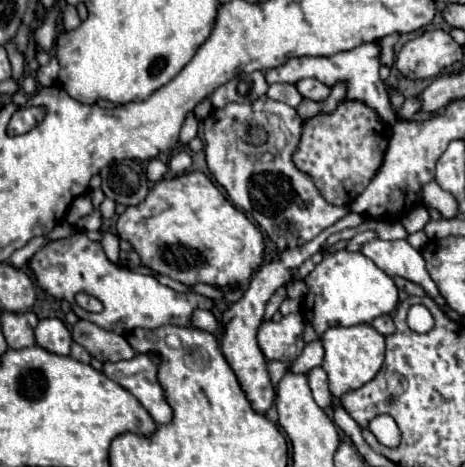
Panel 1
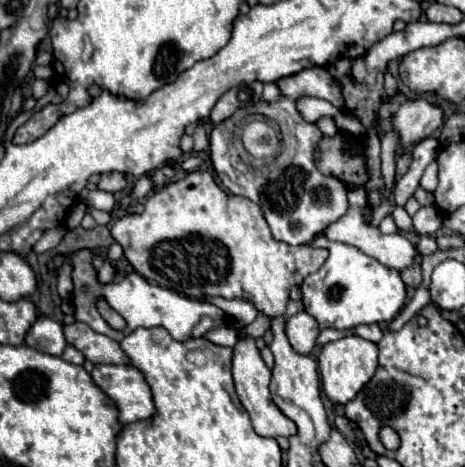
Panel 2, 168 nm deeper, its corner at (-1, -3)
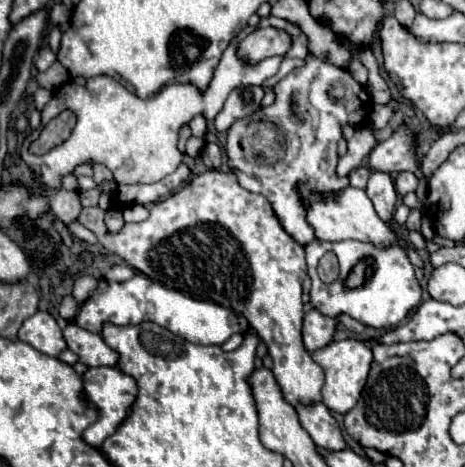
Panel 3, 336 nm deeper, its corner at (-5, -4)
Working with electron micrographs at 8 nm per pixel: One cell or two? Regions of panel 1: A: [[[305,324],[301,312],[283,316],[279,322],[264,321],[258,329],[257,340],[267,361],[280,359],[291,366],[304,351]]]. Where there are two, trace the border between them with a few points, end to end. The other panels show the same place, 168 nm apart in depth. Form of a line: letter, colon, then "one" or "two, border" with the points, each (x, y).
A: one

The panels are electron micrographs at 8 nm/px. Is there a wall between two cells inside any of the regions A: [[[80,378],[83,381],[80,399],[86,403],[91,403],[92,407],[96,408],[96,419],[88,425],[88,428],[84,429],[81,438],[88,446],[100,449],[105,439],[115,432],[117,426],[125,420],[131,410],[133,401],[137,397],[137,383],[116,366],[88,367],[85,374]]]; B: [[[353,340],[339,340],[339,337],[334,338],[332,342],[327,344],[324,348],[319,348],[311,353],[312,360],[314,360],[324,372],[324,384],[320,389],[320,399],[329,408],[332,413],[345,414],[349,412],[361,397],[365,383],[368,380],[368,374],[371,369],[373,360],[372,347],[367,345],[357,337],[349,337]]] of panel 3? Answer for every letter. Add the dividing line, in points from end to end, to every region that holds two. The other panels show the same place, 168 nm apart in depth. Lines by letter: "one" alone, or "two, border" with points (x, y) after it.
A: one
B: one

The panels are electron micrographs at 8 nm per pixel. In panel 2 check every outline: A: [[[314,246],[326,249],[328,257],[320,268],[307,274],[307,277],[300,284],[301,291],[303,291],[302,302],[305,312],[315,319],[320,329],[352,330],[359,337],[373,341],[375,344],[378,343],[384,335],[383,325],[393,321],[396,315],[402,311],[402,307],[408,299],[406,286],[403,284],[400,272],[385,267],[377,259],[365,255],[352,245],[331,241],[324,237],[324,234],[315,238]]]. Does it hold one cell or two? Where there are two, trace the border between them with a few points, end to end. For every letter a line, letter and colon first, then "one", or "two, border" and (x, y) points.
A: two, border (382, 325), (376, 322), (363, 323), (352, 330)

